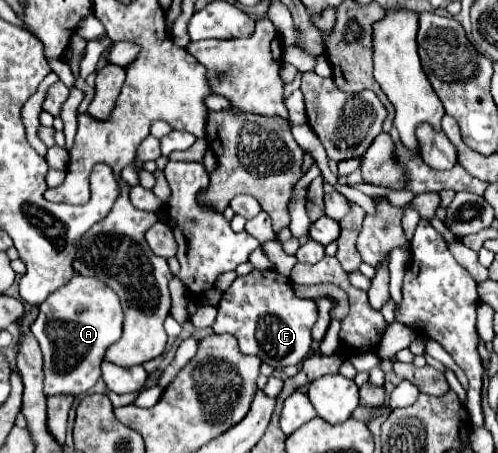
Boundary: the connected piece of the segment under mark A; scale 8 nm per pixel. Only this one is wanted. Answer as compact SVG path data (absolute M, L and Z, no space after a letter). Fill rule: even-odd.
M75 275L39 305L31 333L43 351L45 395L85 395L101 377L101 361L109 345L119 341L123 309L117 293L95 277Z

